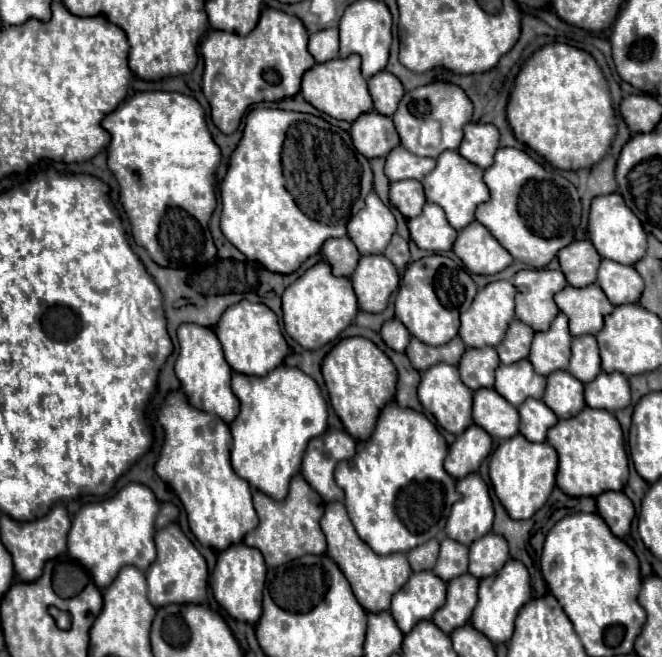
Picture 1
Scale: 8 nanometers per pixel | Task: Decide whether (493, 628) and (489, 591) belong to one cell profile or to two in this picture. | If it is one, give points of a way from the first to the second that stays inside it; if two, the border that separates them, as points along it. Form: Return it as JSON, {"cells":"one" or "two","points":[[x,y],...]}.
{"cells":"one","points":[[489,610]]}

